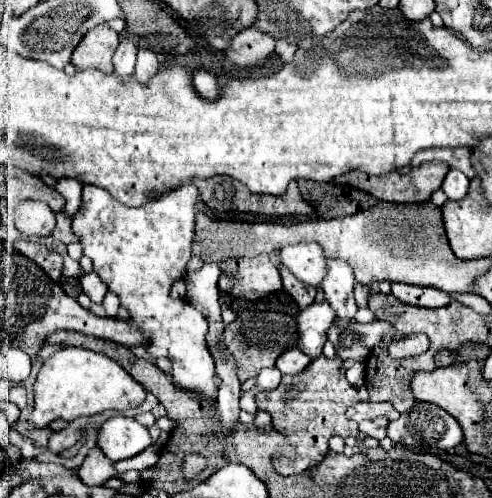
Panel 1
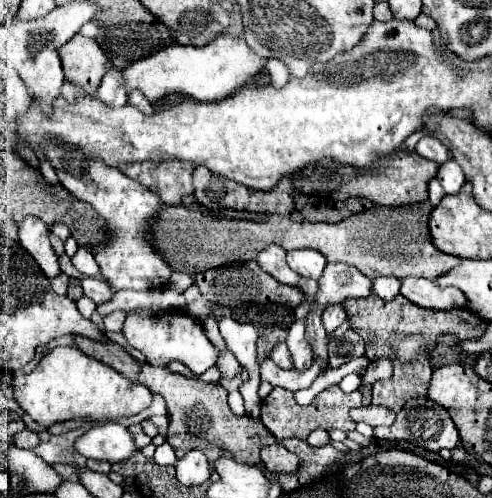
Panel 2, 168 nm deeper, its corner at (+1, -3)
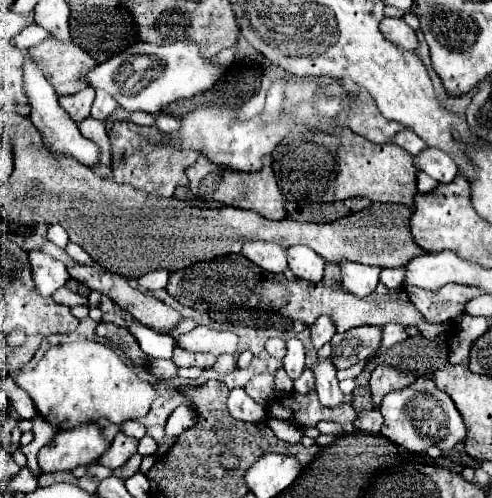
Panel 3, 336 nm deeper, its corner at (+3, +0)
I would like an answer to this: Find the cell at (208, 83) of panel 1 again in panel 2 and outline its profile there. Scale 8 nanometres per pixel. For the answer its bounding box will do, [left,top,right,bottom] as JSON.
[122,35,266,103]

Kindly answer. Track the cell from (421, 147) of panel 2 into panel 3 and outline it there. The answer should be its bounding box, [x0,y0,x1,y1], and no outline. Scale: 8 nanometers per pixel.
[394,130,428,156]

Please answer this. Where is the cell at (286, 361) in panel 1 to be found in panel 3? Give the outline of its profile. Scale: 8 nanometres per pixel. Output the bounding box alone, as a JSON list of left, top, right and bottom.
[266,338,286,360]

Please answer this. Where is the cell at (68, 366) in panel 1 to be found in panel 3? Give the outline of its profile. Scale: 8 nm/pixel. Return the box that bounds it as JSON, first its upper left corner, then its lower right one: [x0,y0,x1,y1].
[14,340,156,430]

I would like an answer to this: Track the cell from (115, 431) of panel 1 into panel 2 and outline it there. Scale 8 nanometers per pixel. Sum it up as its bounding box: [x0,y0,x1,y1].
[74,423,134,463]

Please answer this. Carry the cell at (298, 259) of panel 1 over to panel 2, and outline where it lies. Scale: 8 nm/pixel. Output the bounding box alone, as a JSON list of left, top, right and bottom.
[288,249,326,279]

